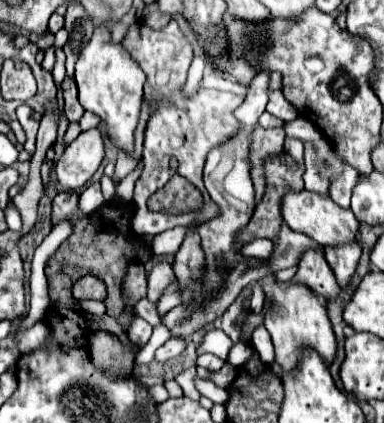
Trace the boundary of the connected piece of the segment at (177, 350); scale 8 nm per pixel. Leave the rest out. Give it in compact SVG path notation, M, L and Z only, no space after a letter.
M171 337L167 343L165 343L165 353L157 353L159 361L169 361L177 355L181 355L187 347L187 339L177 339L177 337Z

